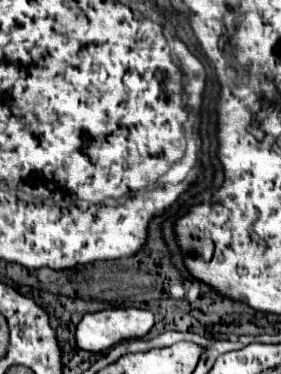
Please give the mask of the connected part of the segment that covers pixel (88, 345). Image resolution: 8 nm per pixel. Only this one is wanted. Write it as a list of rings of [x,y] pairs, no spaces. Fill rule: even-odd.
[[[114,308],[86,314],[76,328],[76,344],[88,352],[108,350],[124,340],[142,338],[154,326],[154,314],[142,308]]]

